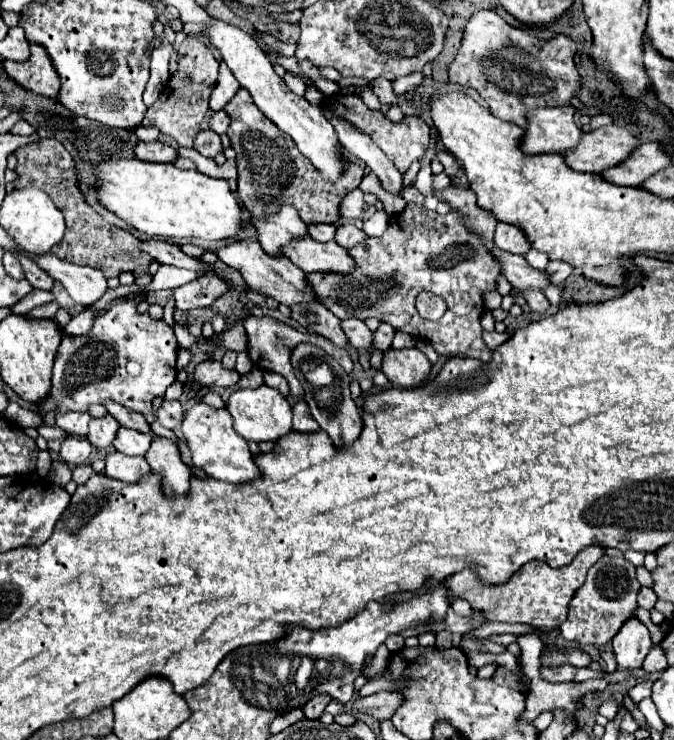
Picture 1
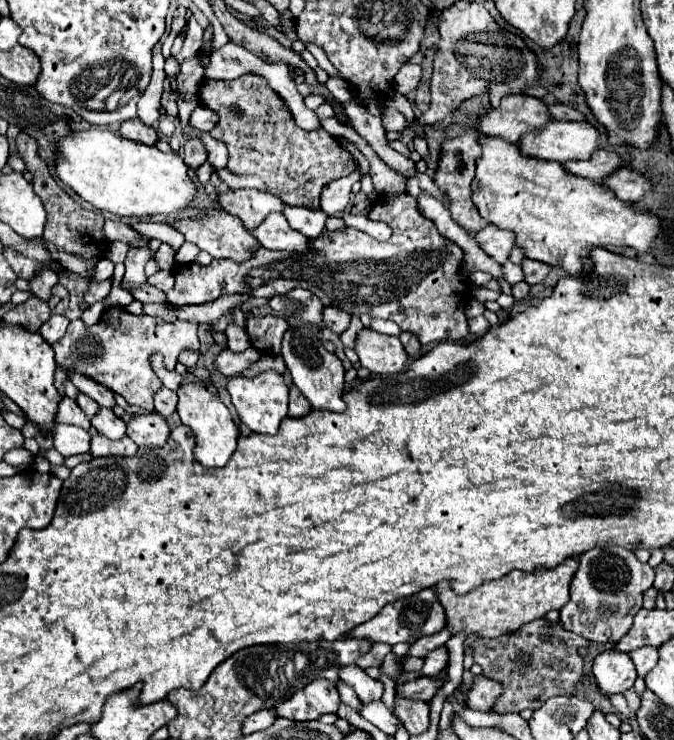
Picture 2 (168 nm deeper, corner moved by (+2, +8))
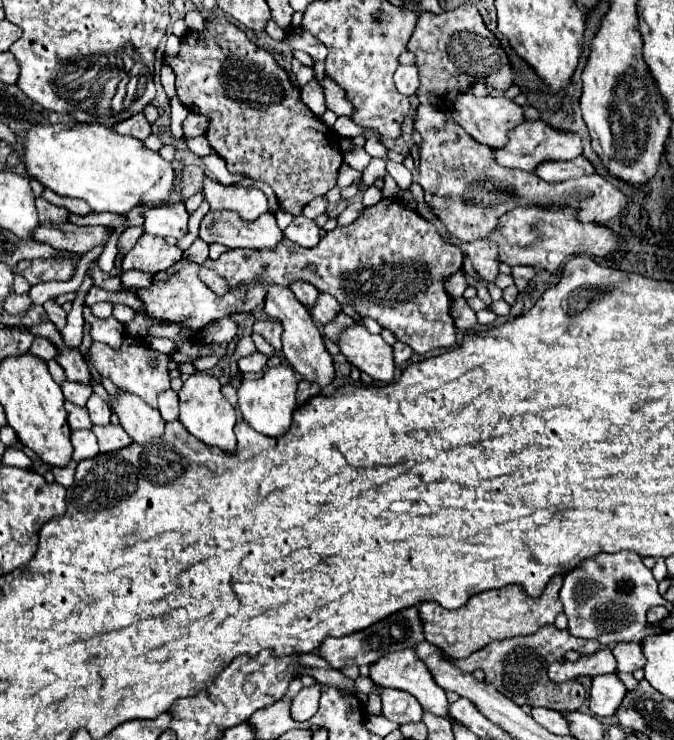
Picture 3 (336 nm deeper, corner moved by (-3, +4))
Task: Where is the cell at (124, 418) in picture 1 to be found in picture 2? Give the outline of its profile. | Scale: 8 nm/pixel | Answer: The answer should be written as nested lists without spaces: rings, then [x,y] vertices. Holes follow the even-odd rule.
[[[72,375],[72,383],[80,389],[80,393],[86,393],[88,397],[92,397],[98,405],[102,407],[108,407],[108,409],[114,409],[116,407],[116,399],[114,399],[114,393],[106,387],[102,387],[100,383],[88,379],[88,377],[82,377],[82,375]]]

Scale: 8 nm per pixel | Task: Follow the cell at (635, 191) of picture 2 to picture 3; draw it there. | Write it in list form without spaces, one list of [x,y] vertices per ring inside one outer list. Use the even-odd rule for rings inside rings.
[[[417,105],[413,129],[421,135],[421,143],[417,145],[417,183],[425,193],[425,203],[435,211],[447,231],[461,241],[485,239],[497,223],[499,215],[515,207],[571,207],[577,211],[579,221],[603,225],[615,215],[619,215],[627,205],[627,197],[597,173],[571,181],[547,183],[535,173],[497,165],[493,149],[477,143],[457,123],[447,119],[445,109],[435,109],[435,105]]]

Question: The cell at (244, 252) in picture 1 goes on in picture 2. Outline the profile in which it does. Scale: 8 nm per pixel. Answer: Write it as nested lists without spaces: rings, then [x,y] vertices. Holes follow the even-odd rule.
[[[212,211],[206,219],[194,219],[194,217],[178,217],[172,227],[176,227],[180,233],[184,233],[186,241],[194,243],[198,249],[210,253],[214,259],[232,259],[232,261],[246,261],[254,251],[260,249],[258,241],[254,241],[254,235],[238,221],[238,217],[232,217],[224,211]]]

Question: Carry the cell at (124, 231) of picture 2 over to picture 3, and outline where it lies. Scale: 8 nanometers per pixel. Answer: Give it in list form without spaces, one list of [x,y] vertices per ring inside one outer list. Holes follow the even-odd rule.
[[[73,223],[61,225],[39,225],[31,237],[39,243],[47,243],[57,251],[69,251],[83,255],[99,243],[107,243],[111,231],[105,227],[77,227]]]

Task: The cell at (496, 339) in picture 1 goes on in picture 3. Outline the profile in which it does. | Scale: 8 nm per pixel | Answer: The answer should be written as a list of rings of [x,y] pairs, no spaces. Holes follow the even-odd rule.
[[[463,297],[451,299],[451,319],[455,321],[455,327],[459,331],[471,331],[477,325],[475,311],[467,305],[467,301]]]

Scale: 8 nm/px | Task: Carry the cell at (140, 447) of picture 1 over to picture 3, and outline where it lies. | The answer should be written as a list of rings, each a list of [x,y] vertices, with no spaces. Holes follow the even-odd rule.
[[[93,393],[87,399],[87,409],[89,409],[89,415],[91,415],[93,425],[107,425],[109,423],[111,409],[109,409],[109,405],[97,393]]]

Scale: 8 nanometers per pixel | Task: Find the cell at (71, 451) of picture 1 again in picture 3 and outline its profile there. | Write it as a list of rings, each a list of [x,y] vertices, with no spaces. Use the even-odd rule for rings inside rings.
[[[83,429],[83,431],[71,431],[71,443],[73,443],[73,459],[75,461],[83,461],[83,459],[91,459],[99,453],[97,447],[97,439],[93,435],[91,429]]]

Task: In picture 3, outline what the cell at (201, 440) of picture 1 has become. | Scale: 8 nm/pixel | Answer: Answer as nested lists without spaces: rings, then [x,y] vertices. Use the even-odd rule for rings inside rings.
[[[193,373],[185,379],[181,391],[179,391],[179,421],[183,423],[183,427],[195,435],[199,441],[207,443],[207,445],[215,445],[227,451],[233,451],[237,441],[235,441],[235,411],[229,405],[229,401],[223,397],[221,393],[221,383],[215,375],[209,373]]]

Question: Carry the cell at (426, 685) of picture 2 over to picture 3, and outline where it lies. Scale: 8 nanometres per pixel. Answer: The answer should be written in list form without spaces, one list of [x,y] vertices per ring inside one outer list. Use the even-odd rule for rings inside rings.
[[[555,625],[541,627],[533,635],[525,637],[511,637],[503,641],[495,641],[479,651],[475,651],[467,659],[451,661],[455,667],[459,667],[463,673],[473,673],[475,669],[481,669],[485,673],[485,681],[493,685],[499,693],[505,697],[511,697],[515,705],[531,705],[531,707],[549,707],[557,711],[575,711],[587,701],[585,687],[579,681],[565,681],[565,683],[553,683],[547,677],[547,667],[553,661],[561,661],[565,651],[577,651],[579,655],[593,655],[601,649],[599,641],[583,641],[577,637],[571,637],[571,633],[559,631]]]

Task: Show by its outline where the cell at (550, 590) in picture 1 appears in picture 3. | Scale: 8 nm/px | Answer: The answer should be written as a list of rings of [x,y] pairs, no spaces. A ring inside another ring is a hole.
[[[553,577],[543,595],[539,599],[529,599],[519,585],[507,585],[495,591],[483,591],[473,595],[467,605],[461,609],[449,611],[433,601],[419,605],[419,617],[423,621],[425,639],[439,647],[451,659],[465,659],[471,653],[483,649],[491,641],[501,641],[517,635],[531,635],[543,625],[551,625],[559,613],[563,613],[563,605],[559,601],[559,589],[563,585],[563,577]]]

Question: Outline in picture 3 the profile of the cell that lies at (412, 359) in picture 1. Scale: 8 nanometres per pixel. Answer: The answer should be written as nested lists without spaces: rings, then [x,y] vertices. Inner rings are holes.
[[[353,323],[341,331],[337,345],[351,365],[359,367],[375,381],[389,383],[393,379],[393,347],[387,345],[381,335],[373,335],[363,325]]]

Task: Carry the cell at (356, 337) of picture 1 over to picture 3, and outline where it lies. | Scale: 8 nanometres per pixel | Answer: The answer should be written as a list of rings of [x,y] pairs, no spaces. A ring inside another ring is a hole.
[[[319,293],[319,299],[315,301],[315,305],[311,309],[311,317],[325,325],[325,323],[333,321],[339,311],[341,311],[341,307],[335,297],[331,297],[329,293]]]

